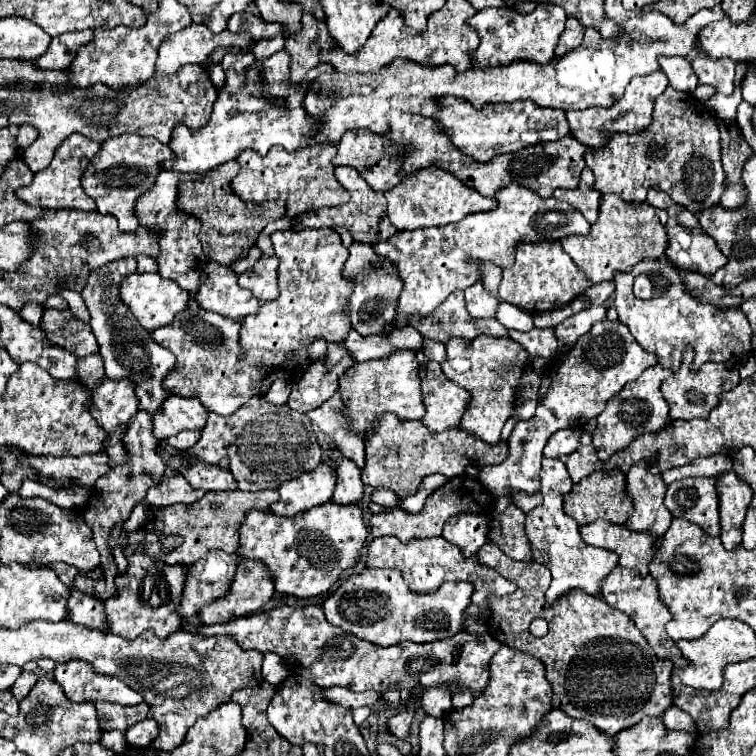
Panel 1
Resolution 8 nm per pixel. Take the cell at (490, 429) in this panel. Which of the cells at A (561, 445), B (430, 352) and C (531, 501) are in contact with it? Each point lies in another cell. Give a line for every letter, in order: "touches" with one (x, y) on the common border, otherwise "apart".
A: apart
B: touches (445, 354)
C: apart

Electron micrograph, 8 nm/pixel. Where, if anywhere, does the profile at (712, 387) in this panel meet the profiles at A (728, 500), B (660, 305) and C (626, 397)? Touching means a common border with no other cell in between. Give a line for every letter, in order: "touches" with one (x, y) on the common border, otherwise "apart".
A: apart
B: touches (703, 365)
C: touches (664, 396)

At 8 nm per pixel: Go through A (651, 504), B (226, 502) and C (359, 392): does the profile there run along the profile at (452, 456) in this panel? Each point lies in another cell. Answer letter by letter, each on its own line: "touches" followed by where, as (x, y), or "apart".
A: apart
B: apart
C: touches (395, 418)

